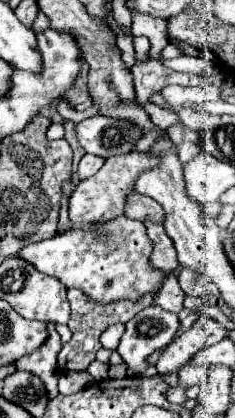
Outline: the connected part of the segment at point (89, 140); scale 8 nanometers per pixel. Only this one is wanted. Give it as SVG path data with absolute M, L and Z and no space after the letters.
M94 115L76 123L74 133L86 153L100 155L104 159L132 151L134 141L142 137L142 131L138 127L130 127L128 121L104 115Z

